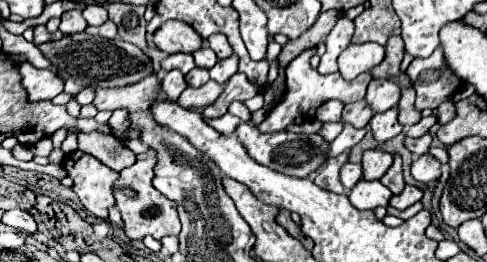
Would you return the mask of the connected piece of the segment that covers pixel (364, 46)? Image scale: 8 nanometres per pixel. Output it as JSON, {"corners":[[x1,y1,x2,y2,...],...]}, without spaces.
{"corners":[[361,43,361,45,349,45,339,55,339,73,351,81,357,75,371,71,375,65,379,65,385,57,385,49,375,43]]}

